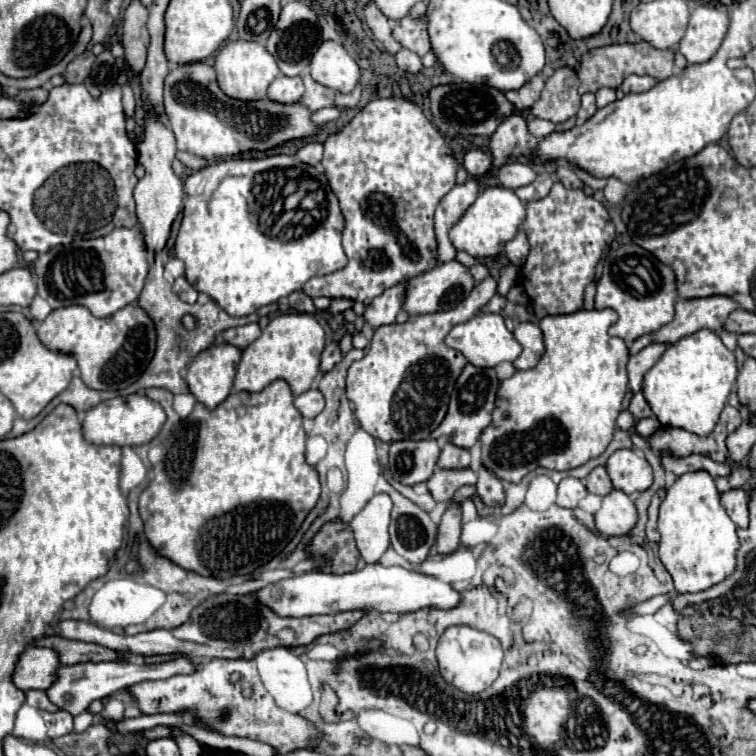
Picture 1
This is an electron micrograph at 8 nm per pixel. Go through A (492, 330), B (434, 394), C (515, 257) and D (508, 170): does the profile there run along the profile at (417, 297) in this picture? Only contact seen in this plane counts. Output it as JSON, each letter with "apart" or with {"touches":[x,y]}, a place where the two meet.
{"A":"apart","B":{"touches":[445,309]},"C":"apart","D":"apart"}

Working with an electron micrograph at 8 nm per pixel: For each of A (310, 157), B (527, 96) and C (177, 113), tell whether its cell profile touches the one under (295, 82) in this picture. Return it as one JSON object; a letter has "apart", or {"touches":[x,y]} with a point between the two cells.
{"A":"apart","B":"apart","C":{"touches":[281,101]}}

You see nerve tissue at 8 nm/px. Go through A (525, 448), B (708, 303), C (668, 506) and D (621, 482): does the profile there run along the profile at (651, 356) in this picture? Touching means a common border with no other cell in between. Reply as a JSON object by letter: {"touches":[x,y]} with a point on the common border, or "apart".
{"A":{"touches":[627,375]},"B":{"touches":[648,344]},"C":"apart","D":"apart"}

